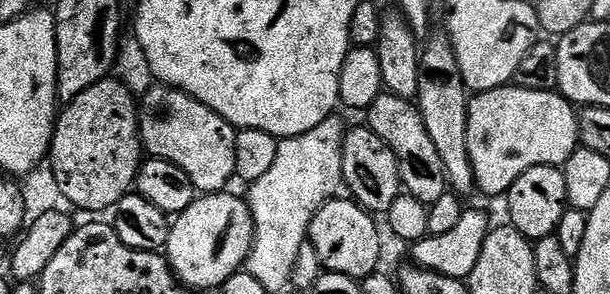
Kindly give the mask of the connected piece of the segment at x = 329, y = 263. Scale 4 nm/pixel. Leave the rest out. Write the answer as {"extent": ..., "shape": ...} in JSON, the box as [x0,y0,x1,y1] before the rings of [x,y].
{"extent":[308,199,382,278],"shape":[[[353,199],[326,201],[310,224],[308,243],[316,251],[323,270],[363,278],[379,272],[382,261],[382,233],[373,216]]]}

